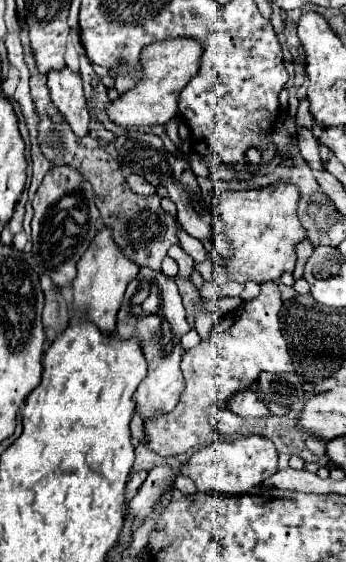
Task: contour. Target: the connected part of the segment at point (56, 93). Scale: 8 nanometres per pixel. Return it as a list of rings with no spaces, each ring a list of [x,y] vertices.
[[[63,67],[61,71],[49,71],[47,85],[51,91],[51,99],[57,105],[57,109],[63,113],[67,123],[71,125],[75,135],[87,135],[89,133],[89,111],[87,111],[87,99],[83,93],[83,79],[81,73],[73,73],[69,67]]]

